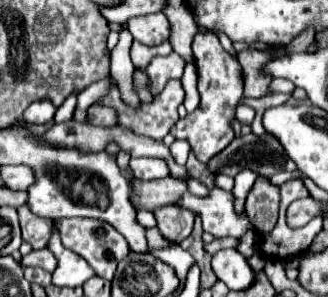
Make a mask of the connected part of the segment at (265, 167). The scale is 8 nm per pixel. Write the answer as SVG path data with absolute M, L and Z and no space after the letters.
M253 133L233 139L219 155L209 161L211 173L223 173L235 177L243 167L257 171L261 177L269 177L279 171L295 171L297 165L285 155L275 137L265 133L261 139Z

